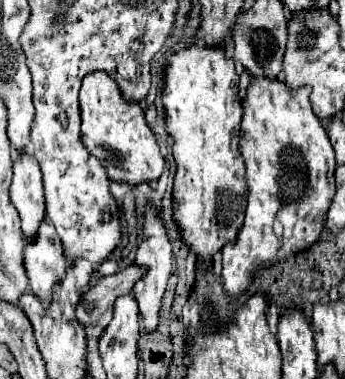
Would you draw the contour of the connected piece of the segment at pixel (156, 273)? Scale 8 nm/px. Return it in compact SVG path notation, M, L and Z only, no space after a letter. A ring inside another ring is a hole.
M149 205L147 207L147 213L145 213L145 225L143 225L143 243L137 251L137 265L147 265L147 275L135 283L131 295L133 299L137 301L137 307L139 307L139 315L141 315L141 331L143 333L153 333L159 325L159 309L161 309L161 299L163 299L163 293L165 293L165 287L167 287L167 279L169 279L169 273L173 269L173 257L171 257L171 243L165 235L165 227L163 227L163 219L161 219L161 213L157 211L157 207Z

